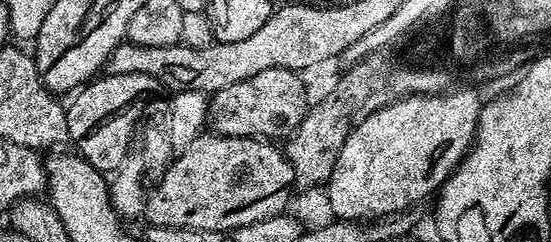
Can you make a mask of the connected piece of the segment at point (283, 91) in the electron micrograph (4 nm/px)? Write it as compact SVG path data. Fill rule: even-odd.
M268 68L259 70L255 78L247 78L243 85L245 97L241 100L241 108L233 108L229 112L230 129L235 130L239 136L256 136L258 138L277 138L273 136L288 137L293 129L303 122L305 113L311 107L311 100L305 97L305 84L302 77L296 72L286 68Z

